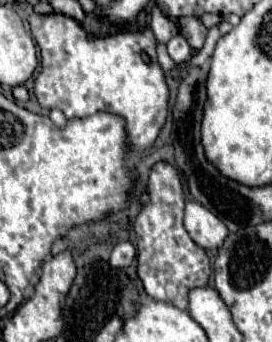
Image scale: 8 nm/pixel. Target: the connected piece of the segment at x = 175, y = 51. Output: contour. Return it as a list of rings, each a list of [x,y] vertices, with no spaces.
[[[178,33],[168,41],[168,53],[174,59],[174,63],[184,63],[190,59],[190,45],[188,41]]]

